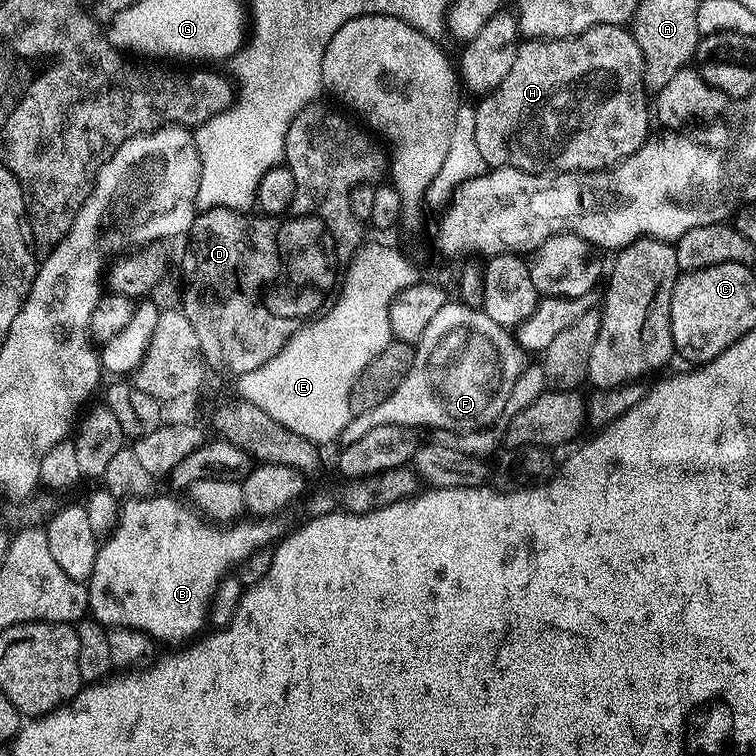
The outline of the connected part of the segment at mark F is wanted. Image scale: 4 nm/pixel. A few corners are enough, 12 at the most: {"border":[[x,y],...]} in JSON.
{"border":[[483,307],[434,314],[401,385],[353,416],[477,432],[526,366]]}

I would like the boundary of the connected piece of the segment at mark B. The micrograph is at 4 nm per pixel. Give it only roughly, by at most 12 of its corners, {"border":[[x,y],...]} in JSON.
{"border":[[174,497],[123,501],[91,619],[156,642],[205,631],[220,581],[282,536]]}

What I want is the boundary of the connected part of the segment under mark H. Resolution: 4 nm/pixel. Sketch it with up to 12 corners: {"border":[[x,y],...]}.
{"border":[[525,39],[475,105],[489,169],[603,172],[650,135],[642,50]]}

